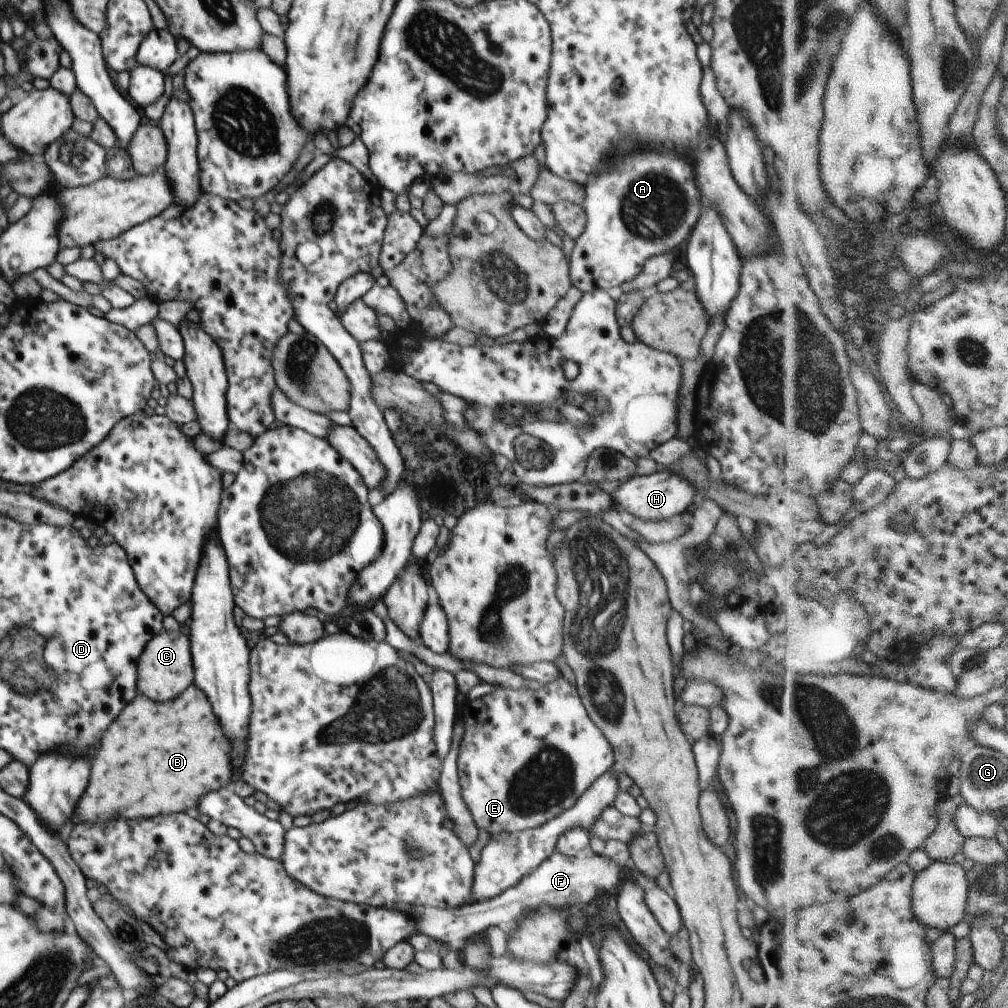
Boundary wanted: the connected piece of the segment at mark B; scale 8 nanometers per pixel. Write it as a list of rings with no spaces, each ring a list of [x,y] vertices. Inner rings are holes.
[[[194,684],[188,686],[178,698],[164,704],[152,702],[150,698],[138,694],[106,730],[104,742],[100,742],[100,748],[92,760],[94,768],[88,788],[80,798],[80,814],[76,808],[74,820],[76,822],[78,818],[80,821],[98,823],[116,814],[136,820],[172,813],[195,813],[201,797],[232,785],[232,751],[231,742],[227,734],[222,732],[206,694]]]

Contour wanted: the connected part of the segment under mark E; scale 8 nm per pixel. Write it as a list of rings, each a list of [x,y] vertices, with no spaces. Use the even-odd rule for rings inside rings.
[[[562,676],[538,691],[498,686],[484,700],[490,706],[488,710],[472,708],[466,697],[459,710],[463,737],[451,760],[459,774],[462,798],[480,830],[491,835],[515,835],[542,826],[572,808],[597,778],[616,766],[608,739],[588,716],[577,688]]]

